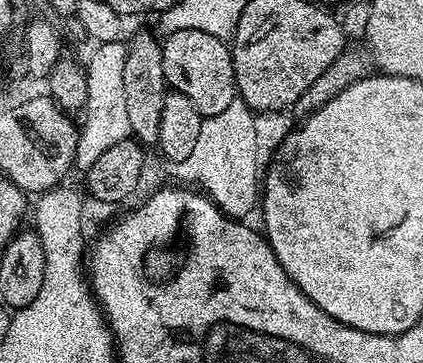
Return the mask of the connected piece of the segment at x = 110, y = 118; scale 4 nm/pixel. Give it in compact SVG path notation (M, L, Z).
M118 40L104 45L96 44L94 48L95 54L85 61L88 99L81 113L83 125L81 121L78 126L79 142L74 164L74 168L79 171L93 167L93 163L97 163L97 159L101 159L101 155L105 155L105 151L109 151L109 147L126 141L132 136L128 112L125 108L124 80L122 78L128 46L122 40Z

